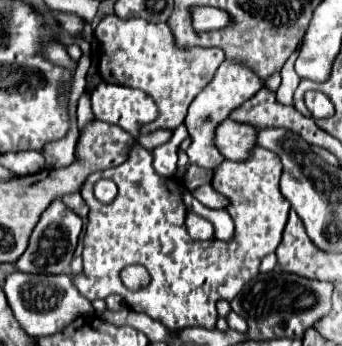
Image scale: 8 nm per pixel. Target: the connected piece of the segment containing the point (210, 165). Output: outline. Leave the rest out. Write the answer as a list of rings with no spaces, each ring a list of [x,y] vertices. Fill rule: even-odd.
[[[223,62],[219,66],[213,80],[191,102],[184,120],[189,136],[193,138],[191,146],[187,148],[187,156],[189,156],[191,164],[197,164],[197,166],[207,168],[207,170],[213,170],[213,168],[217,168],[217,164],[221,164],[223,156],[217,152],[217,148],[213,144],[213,132],[215,132],[217,124],[221,124],[233,108],[237,108],[239,104],[249,100],[261,88],[263,88],[263,80],[257,78],[255,74],[251,74],[245,66],[241,66],[237,62]]]

